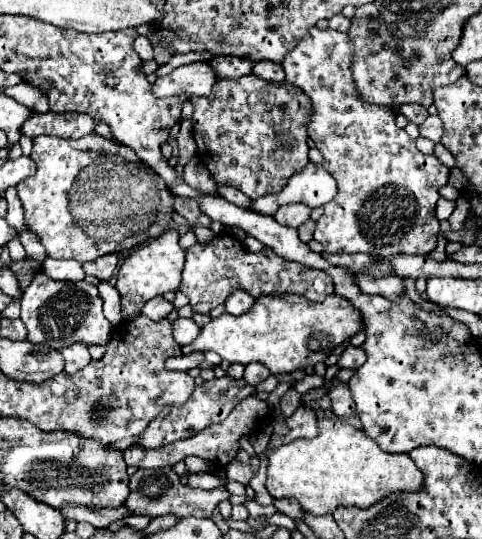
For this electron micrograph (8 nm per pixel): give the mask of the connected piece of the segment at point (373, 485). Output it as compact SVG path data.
M319 419L319 435L315 439L295 439L269 455L267 467L267 491L271 497L295 497L307 513L325 515L333 513L337 507L371 507L395 491L417 493L423 487L423 473L417 469L409 455L385 453L371 441L361 429L349 423Z

